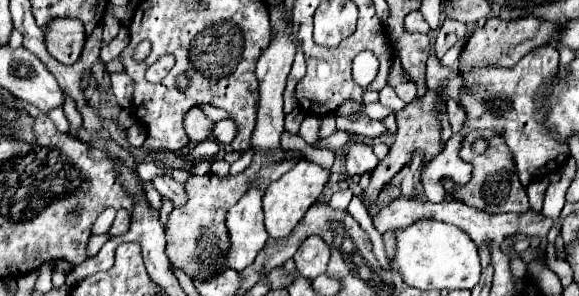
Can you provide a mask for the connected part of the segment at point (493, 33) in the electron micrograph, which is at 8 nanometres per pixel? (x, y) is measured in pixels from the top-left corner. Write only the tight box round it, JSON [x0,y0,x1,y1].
[459,16,557,70]

